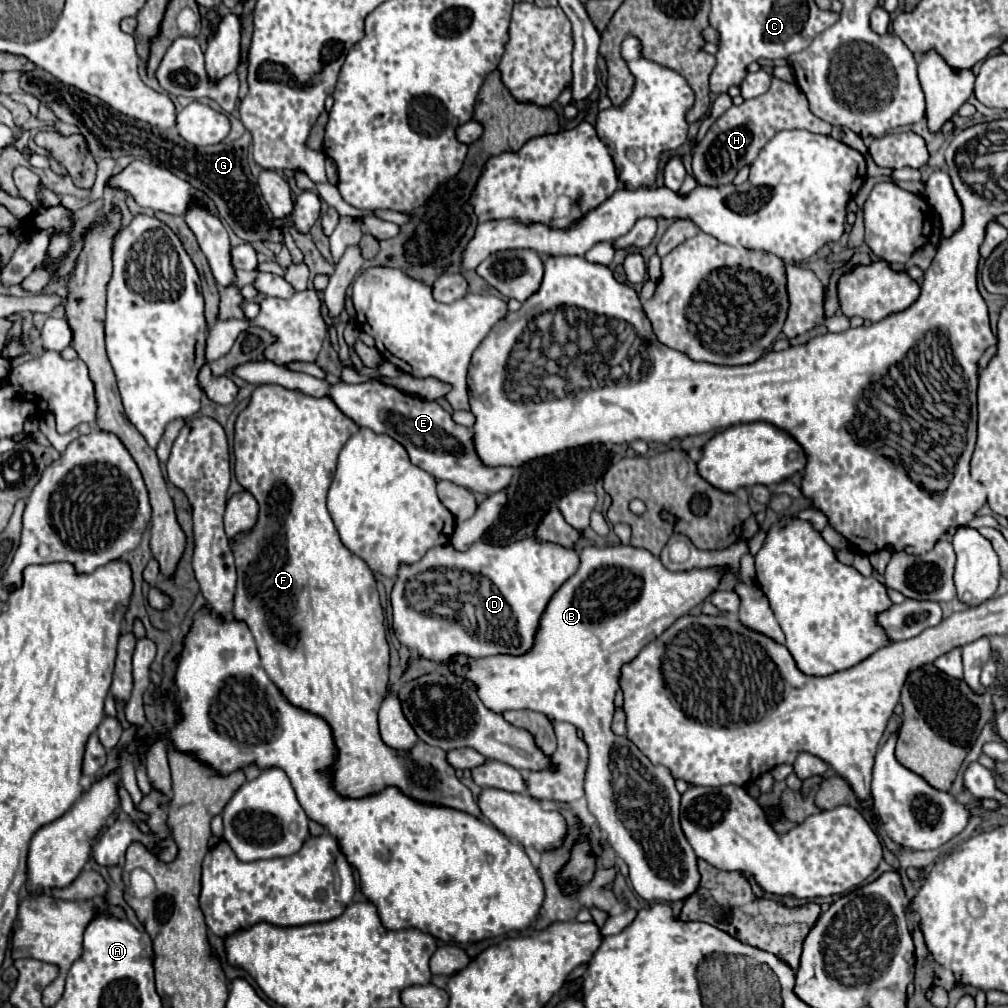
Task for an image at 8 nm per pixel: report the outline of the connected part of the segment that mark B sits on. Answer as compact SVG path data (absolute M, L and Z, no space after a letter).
M622 544L604 548L588 546L580 552L580 566L576 574L570 576L570 580L566 580L566 584L562 584L562 588L558 588L558 592L554 592L550 598L550 604L546 606L534 636L534 648L530 648L526 656L502 654L486 656L482 660L466 660L466 656L454 656L454 660L444 662L444 666L450 668L458 682L474 682L480 700L492 712L504 714L506 710L534 710L546 714L556 722L570 722L582 730L590 750L584 784L588 810L606 832L608 842L614 846L616 854L628 864L634 892L648 902L684 900L696 890L700 874L696 868L696 854L680 830L680 792L674 786L670 770L664 766L654 766L626 736L614 736L610 730L614 696L620 688L620 666L630 662L648 642L658 638L680 616L702 604L718 588L726 572L730 572L728 566L672 572L660 562L660 558L642 548Z

